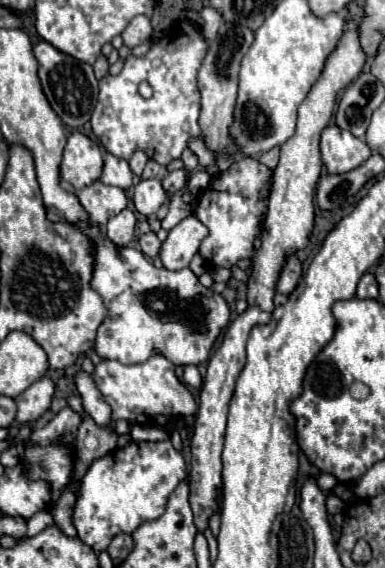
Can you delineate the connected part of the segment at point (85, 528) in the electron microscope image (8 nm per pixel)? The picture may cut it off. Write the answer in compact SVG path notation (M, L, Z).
M131 441L127 447L95 459L85 471L77 491L73 523L79 531L79 539L95 551L105 551L117 533L133 533L143 521L157 519L165 507L167 495L173 493L177 483L185 481L185 477L185 459L175 451L171 441Z

